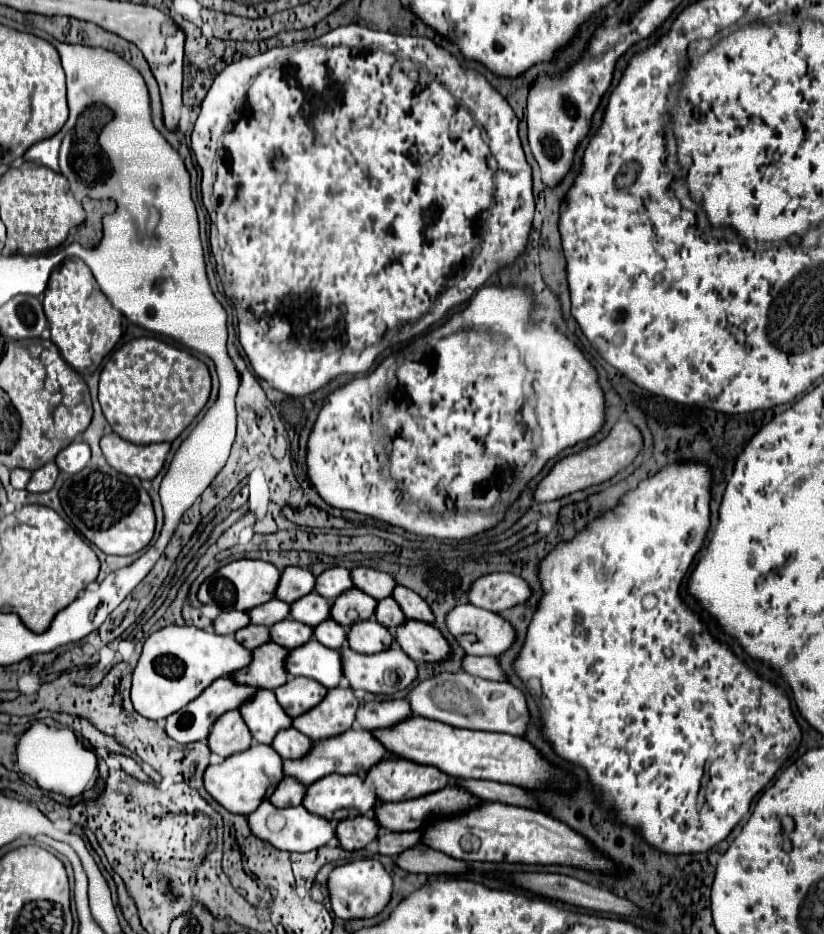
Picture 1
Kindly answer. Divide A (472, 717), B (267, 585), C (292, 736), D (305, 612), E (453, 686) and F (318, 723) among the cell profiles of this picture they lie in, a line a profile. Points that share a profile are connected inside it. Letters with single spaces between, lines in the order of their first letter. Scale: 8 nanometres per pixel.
A E
B
C
D
F

